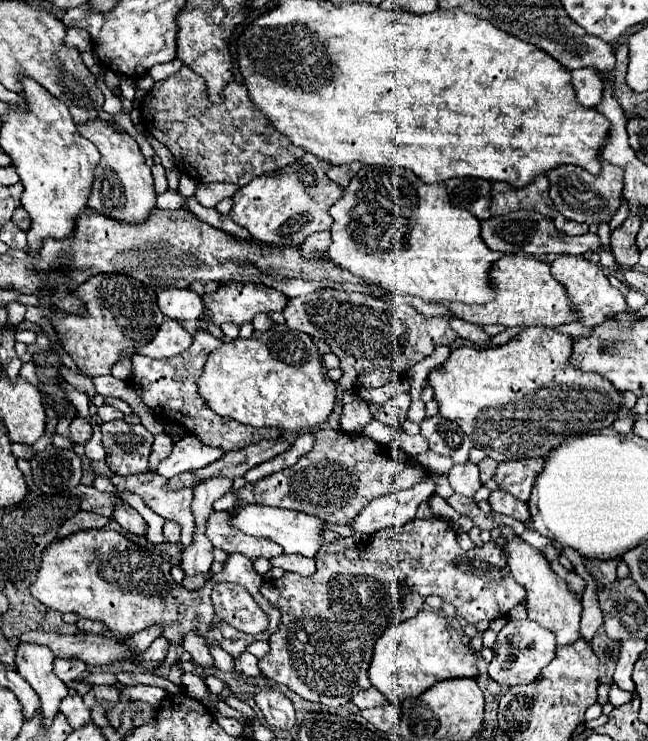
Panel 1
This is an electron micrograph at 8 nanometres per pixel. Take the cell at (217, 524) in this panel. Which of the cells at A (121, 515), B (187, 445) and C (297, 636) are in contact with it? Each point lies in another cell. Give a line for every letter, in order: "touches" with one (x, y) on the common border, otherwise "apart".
A: apart
B: apart
C: apart

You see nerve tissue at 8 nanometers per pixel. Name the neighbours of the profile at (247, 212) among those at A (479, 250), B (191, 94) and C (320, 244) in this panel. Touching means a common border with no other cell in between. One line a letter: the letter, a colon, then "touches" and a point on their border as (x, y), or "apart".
A: touches (330, 207)
B: touches (272, 171)
C: touches (314, 233)

